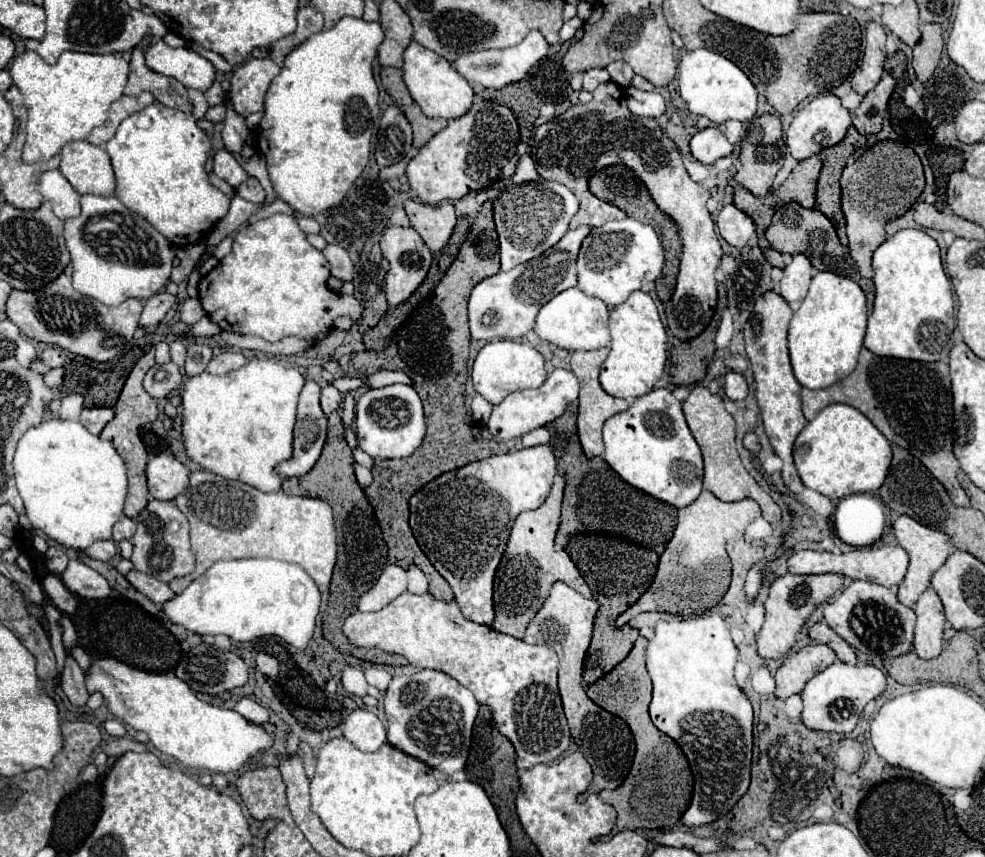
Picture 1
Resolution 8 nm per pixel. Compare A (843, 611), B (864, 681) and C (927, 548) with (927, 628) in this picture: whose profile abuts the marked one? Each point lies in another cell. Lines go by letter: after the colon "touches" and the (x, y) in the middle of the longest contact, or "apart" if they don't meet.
A: touches (915, 620)
B: apart
C: touches (921, 595)

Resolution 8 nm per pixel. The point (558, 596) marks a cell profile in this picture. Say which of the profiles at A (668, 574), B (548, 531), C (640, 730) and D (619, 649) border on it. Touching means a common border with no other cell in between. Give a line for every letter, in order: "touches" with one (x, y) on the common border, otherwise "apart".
A: apart
B: touches (548, 596)
C: touches (630, 731)
D: touches (588, 649)

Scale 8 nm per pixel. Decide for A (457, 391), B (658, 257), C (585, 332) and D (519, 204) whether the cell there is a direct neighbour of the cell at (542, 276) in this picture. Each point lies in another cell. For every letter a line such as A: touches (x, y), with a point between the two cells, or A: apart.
A: touches (479, 281)
B: touches (578, 254)
C: touches (551, 297)
D: touches (537, 255)

